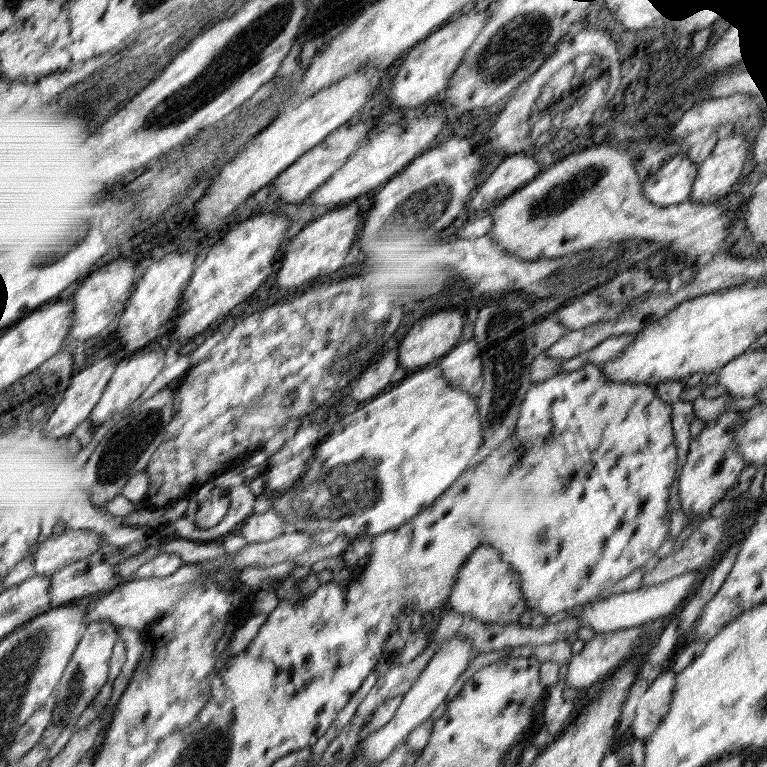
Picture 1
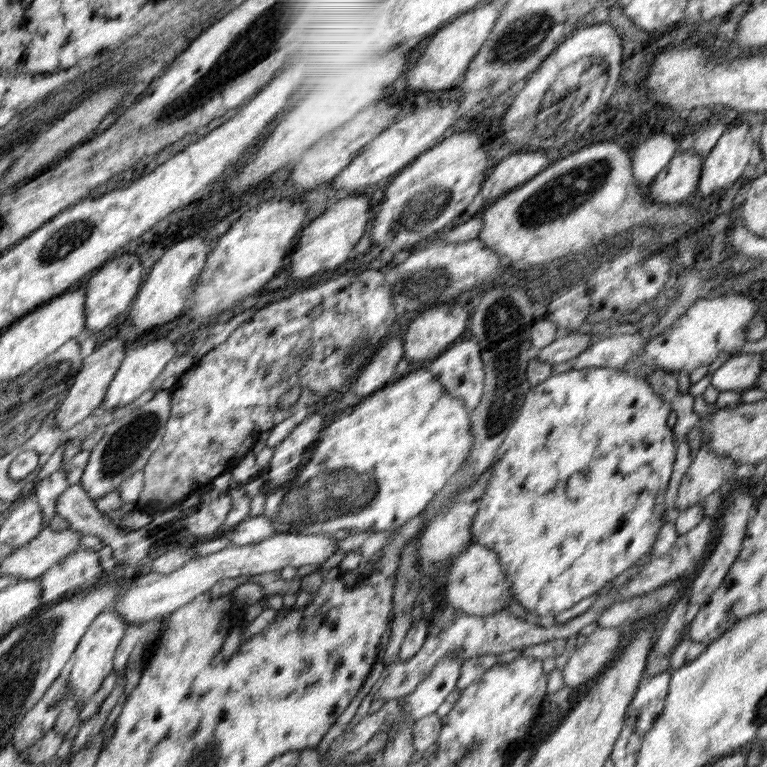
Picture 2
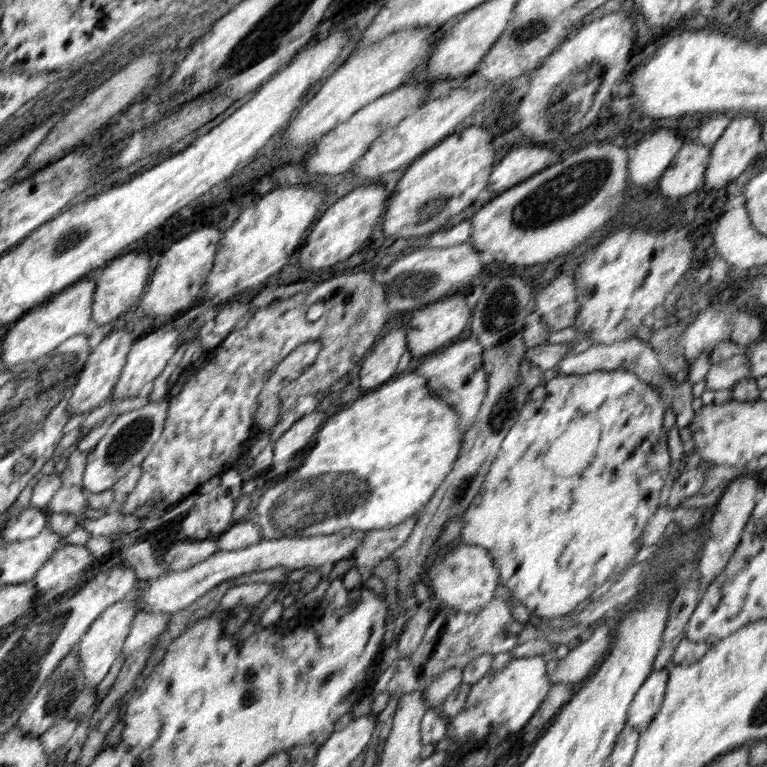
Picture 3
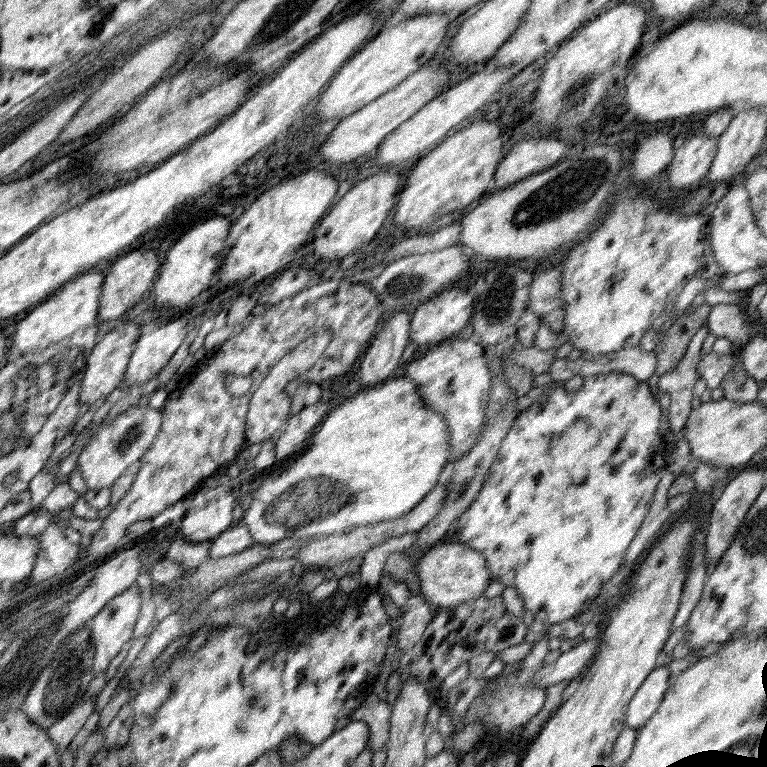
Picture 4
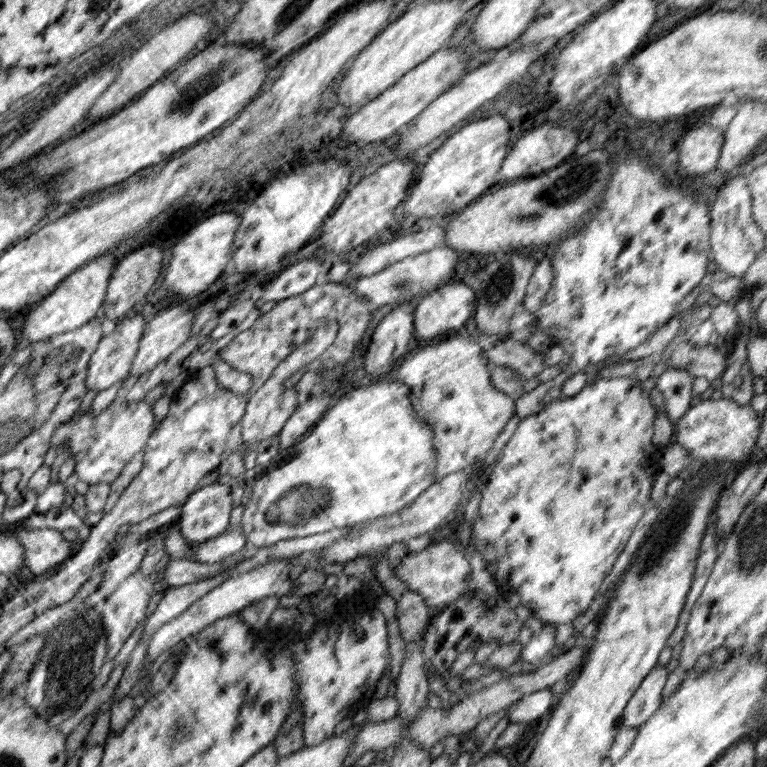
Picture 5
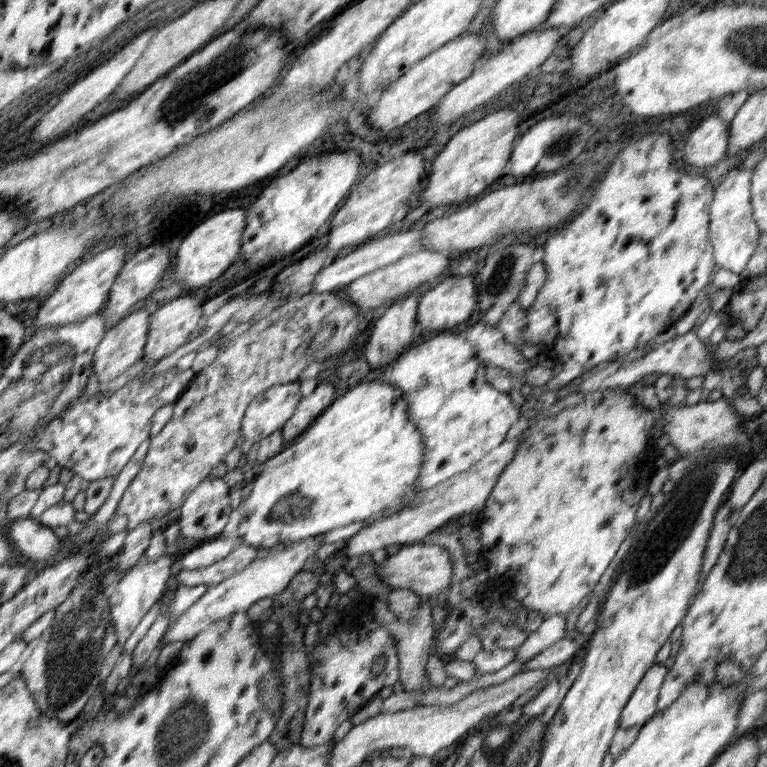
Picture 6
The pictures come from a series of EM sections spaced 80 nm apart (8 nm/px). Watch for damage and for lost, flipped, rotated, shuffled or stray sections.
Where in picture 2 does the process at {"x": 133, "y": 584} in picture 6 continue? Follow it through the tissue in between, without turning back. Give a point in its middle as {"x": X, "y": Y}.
{"x": 93, "y": 661}

